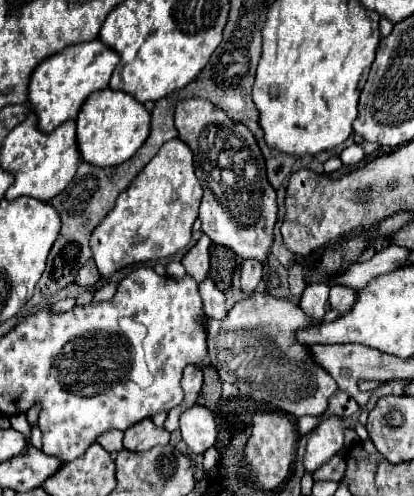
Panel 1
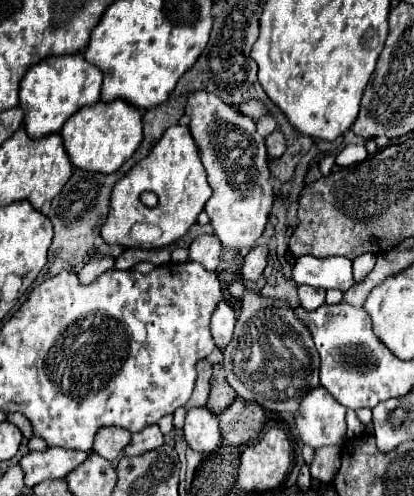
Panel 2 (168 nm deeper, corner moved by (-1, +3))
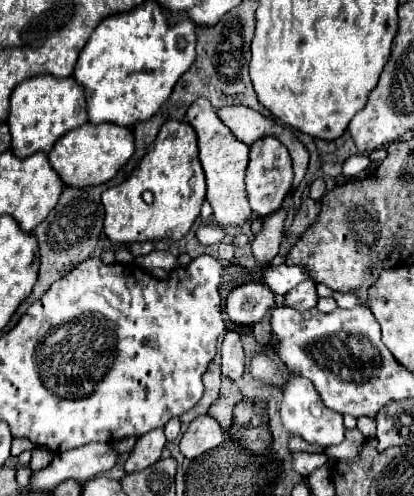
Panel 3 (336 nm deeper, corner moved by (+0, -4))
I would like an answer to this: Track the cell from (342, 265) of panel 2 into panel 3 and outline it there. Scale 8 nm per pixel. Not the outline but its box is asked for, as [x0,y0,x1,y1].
[262,264,312,296]

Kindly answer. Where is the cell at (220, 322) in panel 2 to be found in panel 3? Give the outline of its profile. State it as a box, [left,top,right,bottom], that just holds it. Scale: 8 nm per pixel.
[220,330,244,380]

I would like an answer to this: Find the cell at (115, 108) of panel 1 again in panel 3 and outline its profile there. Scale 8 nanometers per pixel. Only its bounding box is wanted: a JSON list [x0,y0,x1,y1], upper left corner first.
[48,122,134,188]

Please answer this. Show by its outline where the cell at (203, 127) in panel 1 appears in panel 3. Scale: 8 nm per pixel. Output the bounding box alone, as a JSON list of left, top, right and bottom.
[188,98,252,228]

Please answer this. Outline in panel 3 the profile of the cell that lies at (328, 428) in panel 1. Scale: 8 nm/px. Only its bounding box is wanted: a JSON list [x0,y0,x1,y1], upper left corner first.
[280,378,346,450]

